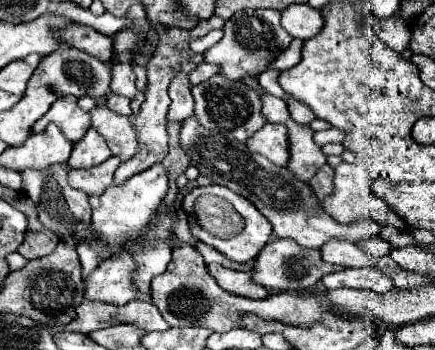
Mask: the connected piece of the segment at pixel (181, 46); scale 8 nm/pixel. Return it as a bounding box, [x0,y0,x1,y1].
[114,16,224,184]

